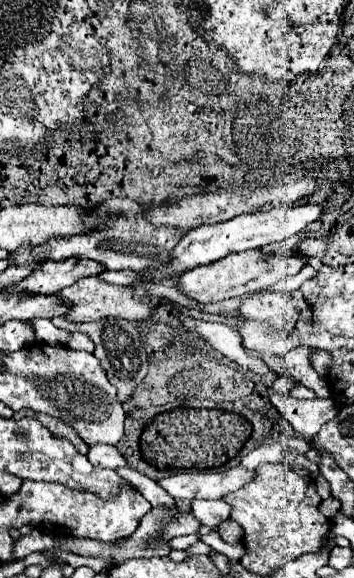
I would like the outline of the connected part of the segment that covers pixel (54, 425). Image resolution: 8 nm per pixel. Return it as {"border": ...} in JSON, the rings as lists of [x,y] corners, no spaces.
{"border":[[[35,413],[35,419],[41,421],[41,423],[45,423],[45,427],[47,427],[55,437],[65,437],[65,439],[69,439],[81,453],[85,453],[85,451],[89,449],[87,443],[77,435],[77,431],[73,431],[71,427],[67,427],[67,425],[61,423],[59,419],[49,417],[49,415],[43,415],[43,413]]]}

